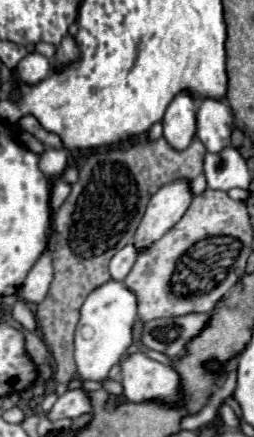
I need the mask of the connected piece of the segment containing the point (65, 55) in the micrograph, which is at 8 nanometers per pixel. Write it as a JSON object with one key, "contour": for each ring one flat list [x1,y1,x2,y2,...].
{"contour":[[67,34,67,36,61,40,61,44,59,44,57,54,55,54,55,58,51,60,51,66,53,66,53,68,59,68,59,66,63,66,63,64,67,64,67,62,73,62,73,60,77,60,77,44,75,44,75,40]]}

